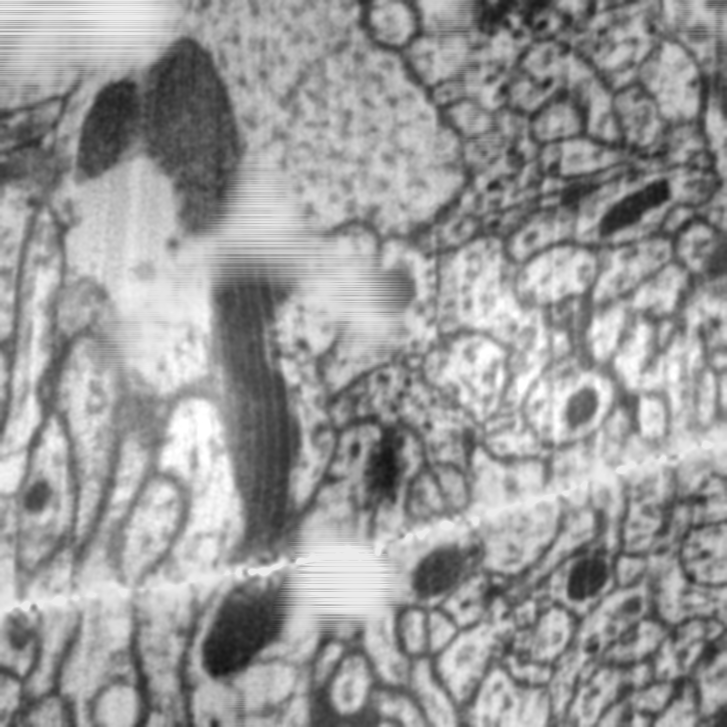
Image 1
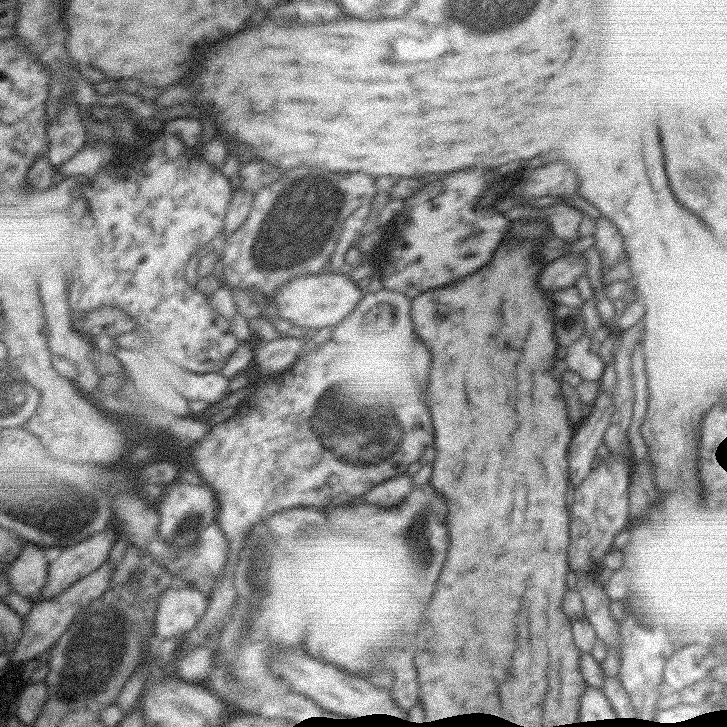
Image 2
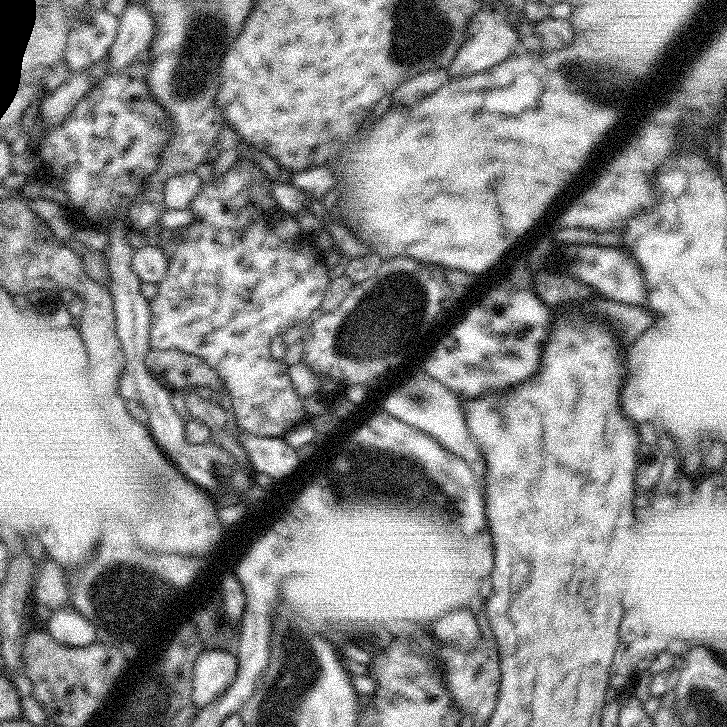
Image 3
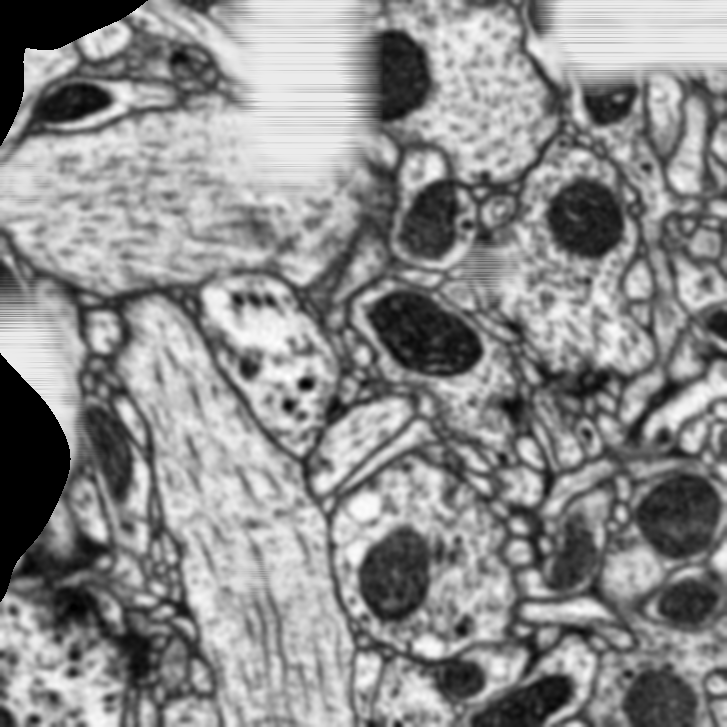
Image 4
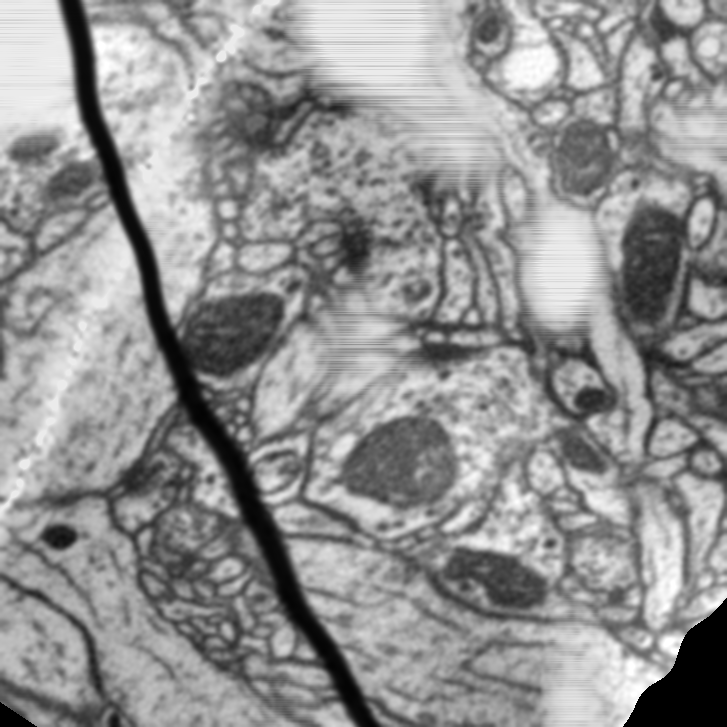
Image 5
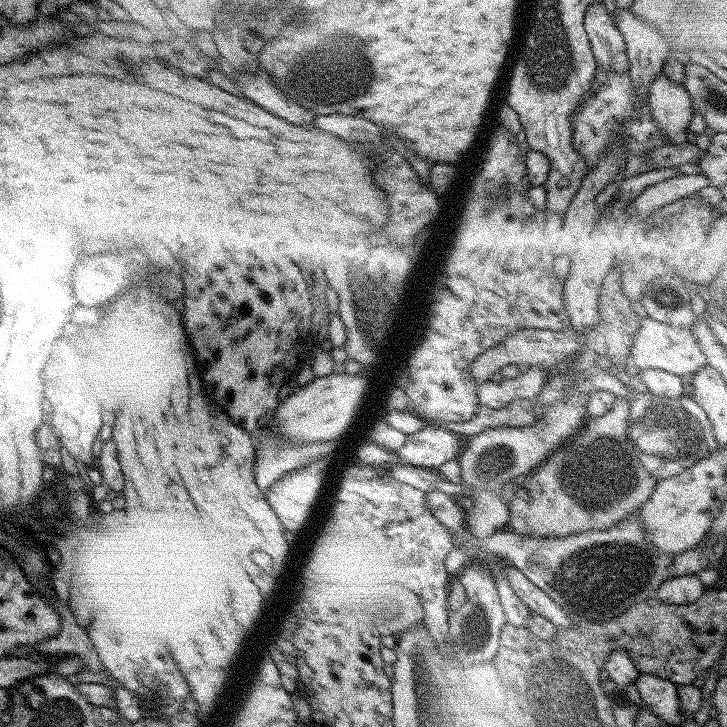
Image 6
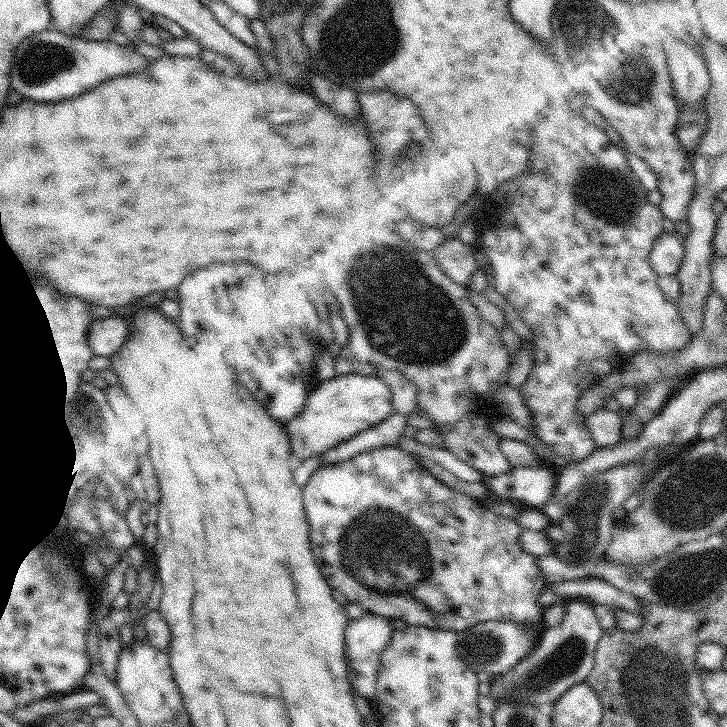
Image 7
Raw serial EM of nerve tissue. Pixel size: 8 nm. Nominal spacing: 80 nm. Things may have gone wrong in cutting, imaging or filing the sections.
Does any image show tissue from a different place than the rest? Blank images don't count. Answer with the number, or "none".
1

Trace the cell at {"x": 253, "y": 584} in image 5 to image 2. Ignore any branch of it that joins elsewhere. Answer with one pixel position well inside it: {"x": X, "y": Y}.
{"x": 569, "y": 321}

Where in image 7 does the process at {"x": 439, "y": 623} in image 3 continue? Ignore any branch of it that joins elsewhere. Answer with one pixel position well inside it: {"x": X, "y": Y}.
{"x": 366, "y": 637}

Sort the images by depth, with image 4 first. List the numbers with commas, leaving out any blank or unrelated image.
4, 7, 6, 3, 2, 5

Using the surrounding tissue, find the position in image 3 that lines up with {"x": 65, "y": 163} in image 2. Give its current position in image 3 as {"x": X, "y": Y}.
{"x": 178, "y": 212}

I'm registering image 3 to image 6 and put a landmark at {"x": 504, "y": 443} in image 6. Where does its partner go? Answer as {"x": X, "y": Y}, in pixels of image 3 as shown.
{"x": 217, "y": 457}

